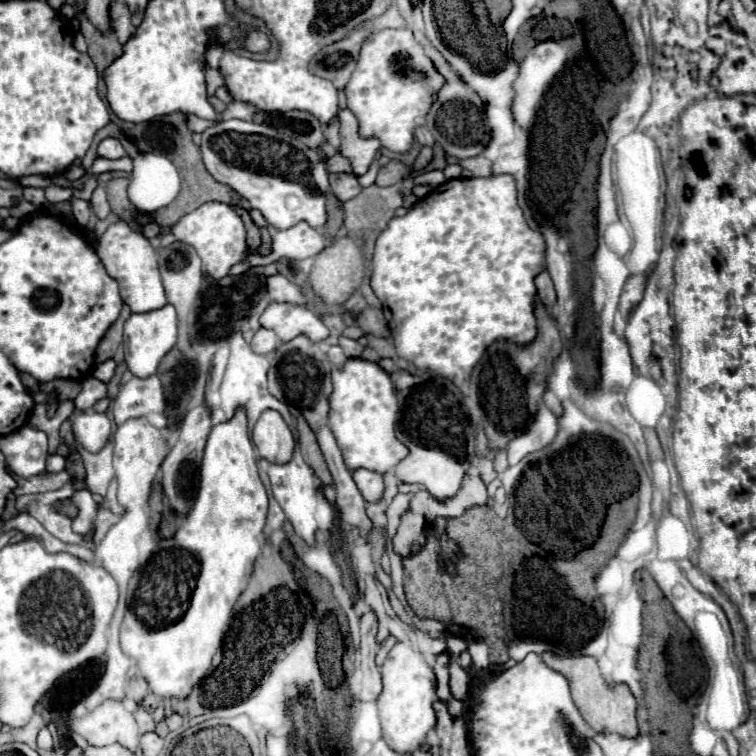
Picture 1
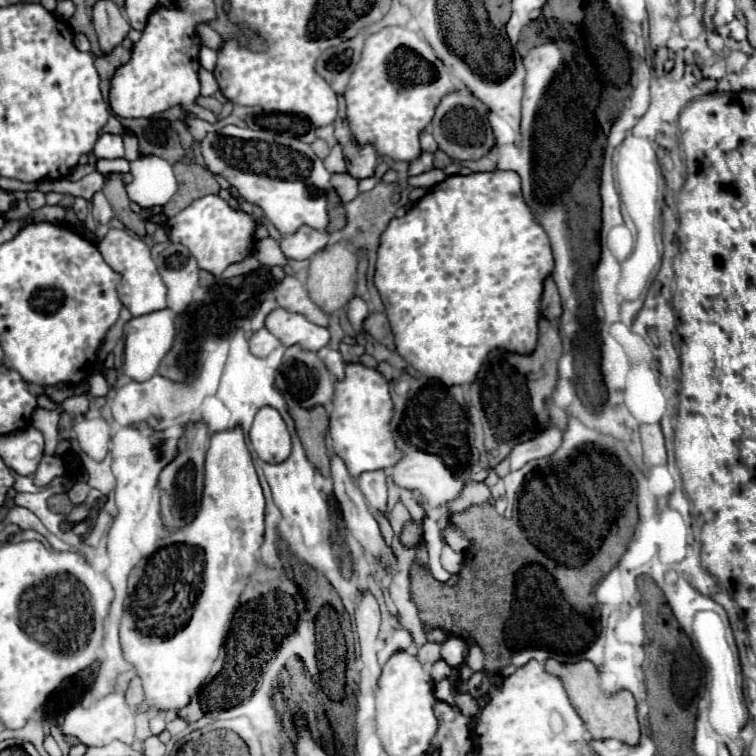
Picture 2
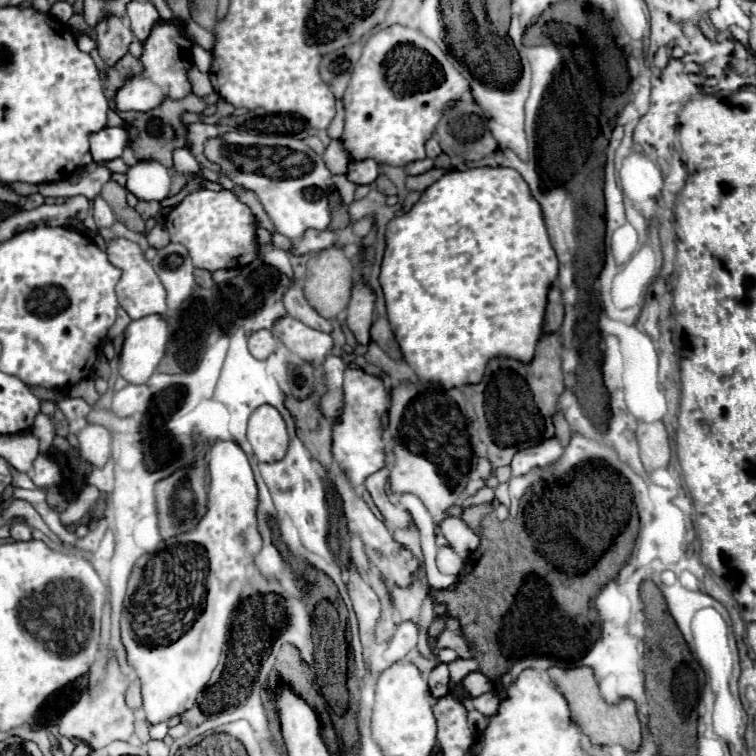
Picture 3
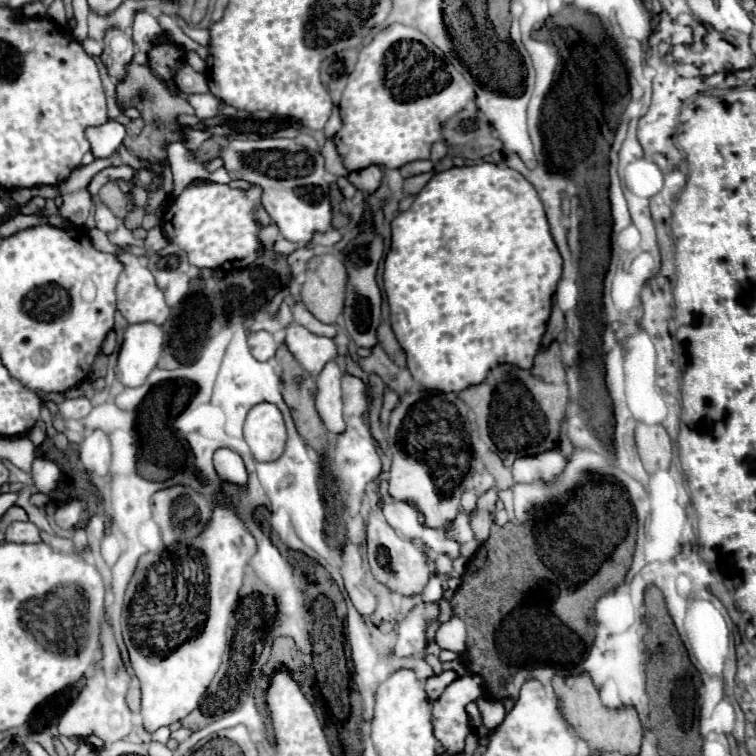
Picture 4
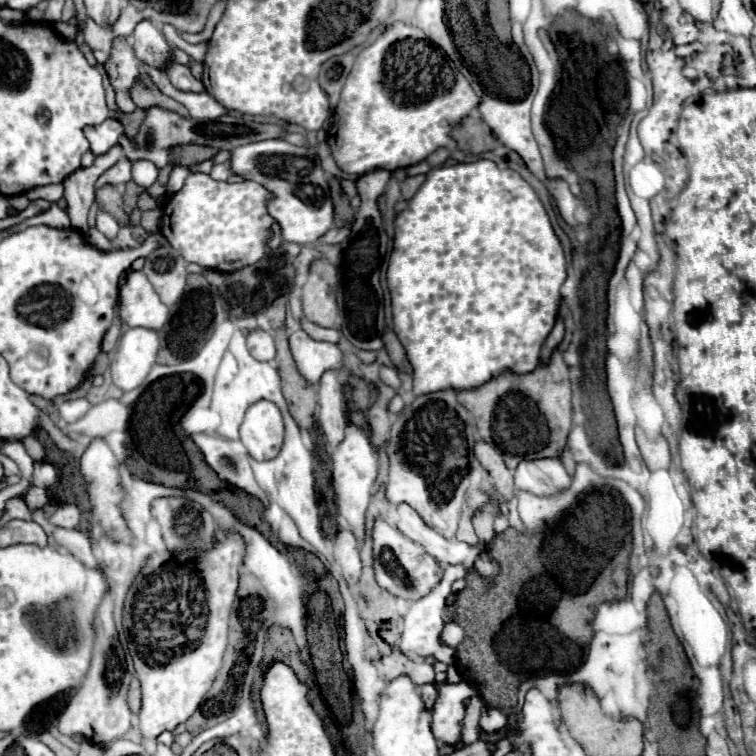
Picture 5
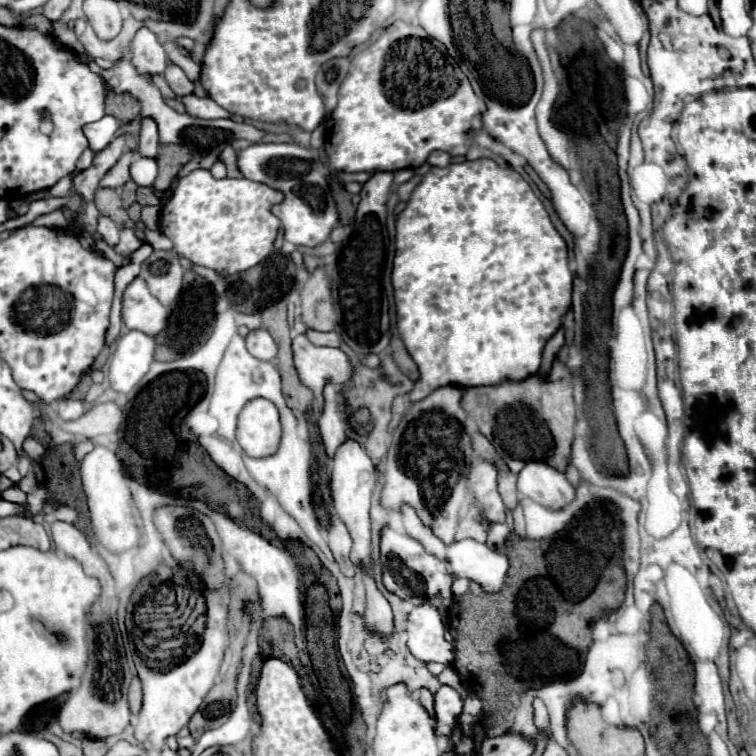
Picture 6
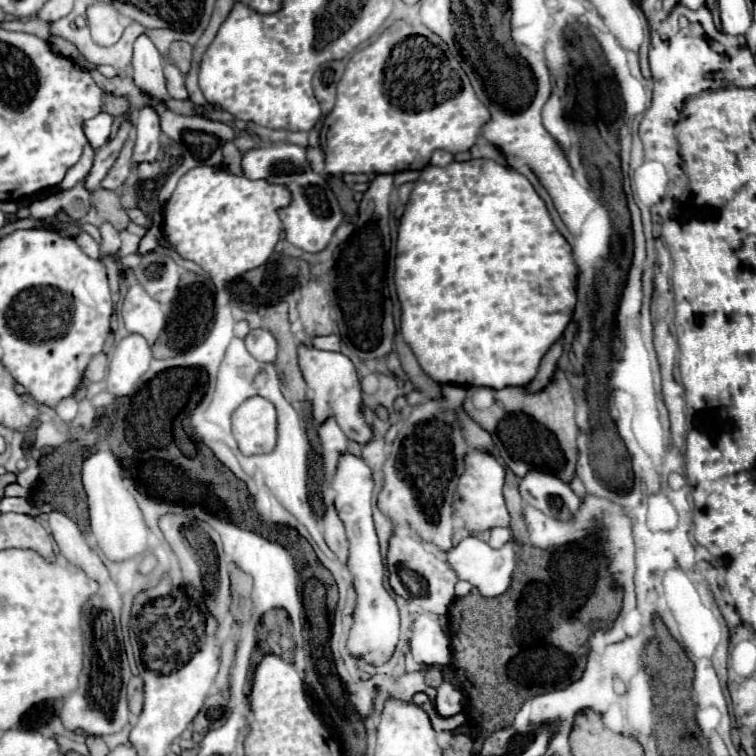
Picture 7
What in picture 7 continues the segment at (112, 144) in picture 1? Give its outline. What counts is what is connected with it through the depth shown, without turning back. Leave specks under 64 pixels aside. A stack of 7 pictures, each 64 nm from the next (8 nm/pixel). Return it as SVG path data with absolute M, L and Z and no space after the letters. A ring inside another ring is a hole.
M104 112L100 116L84 122L84 134L86 134L86 138L88 138L88 142L90 142L90 146L94 150L108 142L110 130L112 130L112 122L114 122L114 118L110 114L104 114Z

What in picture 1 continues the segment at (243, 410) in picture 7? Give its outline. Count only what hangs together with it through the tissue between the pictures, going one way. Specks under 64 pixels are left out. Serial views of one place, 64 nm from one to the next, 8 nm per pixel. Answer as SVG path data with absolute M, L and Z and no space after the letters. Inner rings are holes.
M268 410L260 416L252 430L252 440L262 458L276 464L290 462L294 452L294 436L276 410Z

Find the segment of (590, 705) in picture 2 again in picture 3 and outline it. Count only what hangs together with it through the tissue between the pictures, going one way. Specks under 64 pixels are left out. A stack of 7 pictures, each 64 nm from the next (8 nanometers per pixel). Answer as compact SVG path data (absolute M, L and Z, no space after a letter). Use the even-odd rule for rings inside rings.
M578 666L578 668L548 668L548 676L558 684L560 692L564 692L572 718L580 724L582 732L592 740L592 744L620 744L626 750L638 750L640 746L640 722L636 716L634 700L620 698L616 704L608 704L598 690L594 672L590 666Z

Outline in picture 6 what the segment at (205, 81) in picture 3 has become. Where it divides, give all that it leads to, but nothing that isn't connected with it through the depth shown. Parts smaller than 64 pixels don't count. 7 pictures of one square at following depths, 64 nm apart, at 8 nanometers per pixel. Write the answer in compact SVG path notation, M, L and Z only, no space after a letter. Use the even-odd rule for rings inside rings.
M166 76L166 80L168 80L170 88L180 96L194 92L194 82L188 76Z

